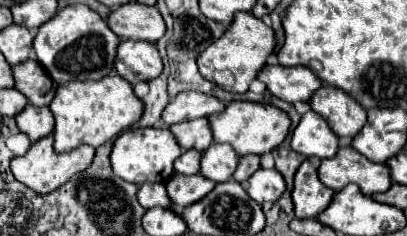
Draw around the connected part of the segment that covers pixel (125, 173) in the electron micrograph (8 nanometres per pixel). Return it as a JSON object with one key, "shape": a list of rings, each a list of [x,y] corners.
{"shape":[[[128,129],[124,131],[112,149],[110,161],[112,169],[118,177],[128,183],[142,185],[146,181],[152,183],[166,183],[174,175],[174,161],[182,155],[182,149],[170,129]]]}

